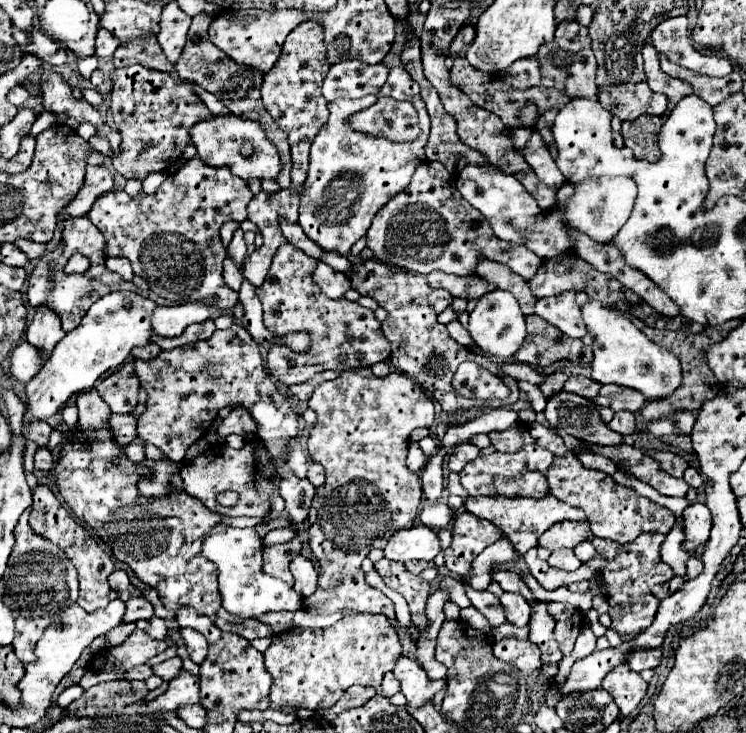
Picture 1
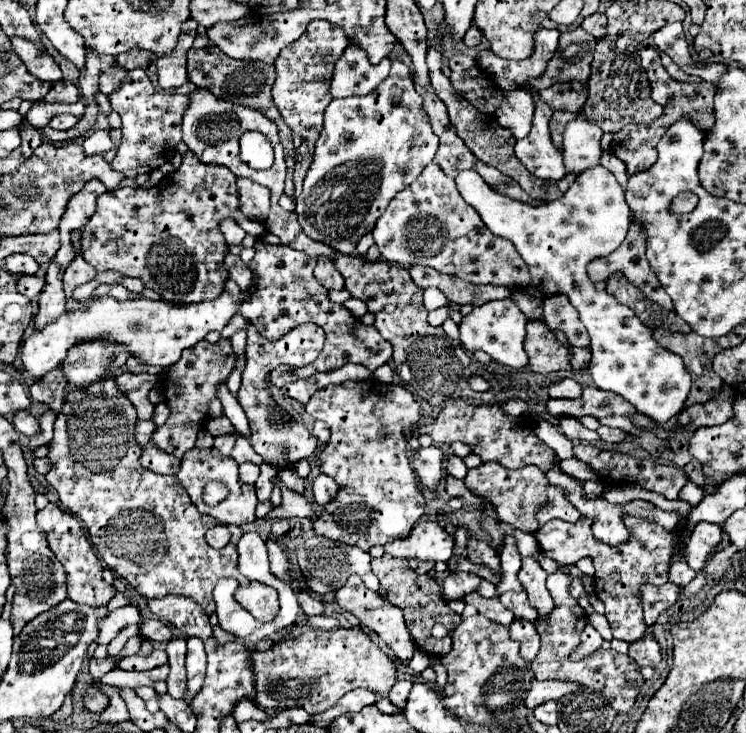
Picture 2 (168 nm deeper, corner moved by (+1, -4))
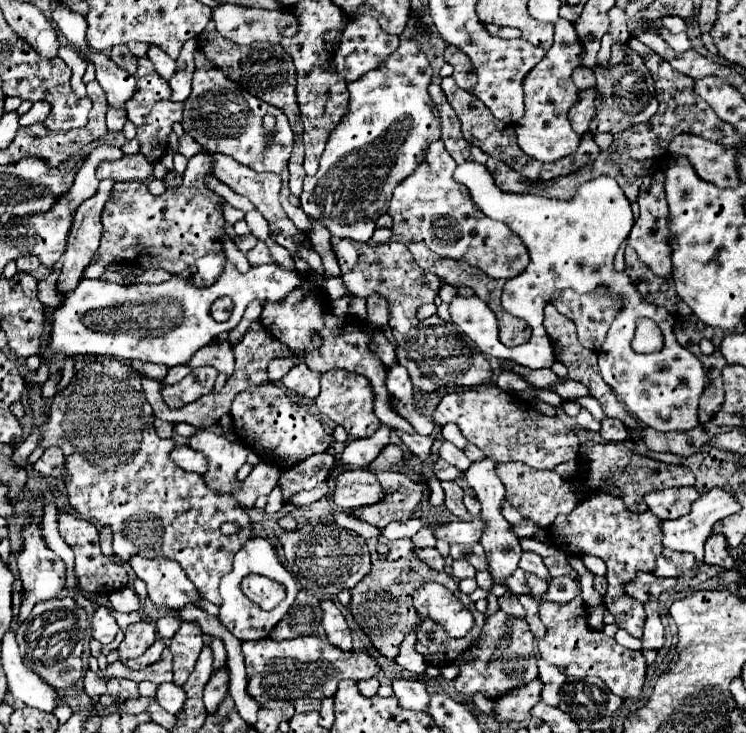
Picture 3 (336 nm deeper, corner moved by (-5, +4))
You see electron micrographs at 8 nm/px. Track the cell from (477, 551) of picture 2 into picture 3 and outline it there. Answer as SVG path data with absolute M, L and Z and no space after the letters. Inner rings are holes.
M443 481L441 483L445 489L445 507L459 519L463 521L471 521L473 515L467 511L467 507L463 505L463 489L455 483L455 481Z

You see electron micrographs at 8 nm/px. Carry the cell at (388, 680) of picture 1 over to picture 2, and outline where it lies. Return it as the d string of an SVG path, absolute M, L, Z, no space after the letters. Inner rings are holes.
M399 679L399 681L393 685L393 689L389 691L389 701L391 701L395 707L405 709L405 701L407 701L407 697L409 697L409 693L411 693L411 687L413 687L411 681Z

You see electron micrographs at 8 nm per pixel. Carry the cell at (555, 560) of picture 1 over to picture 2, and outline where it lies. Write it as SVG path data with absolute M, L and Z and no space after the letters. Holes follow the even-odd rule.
M557 571L547 577L547 589L553 597L555 609L545 619L535 621L535 629L541 635L541 649L537 657L531 661L535 679L537 681L571 681L571 683L579 683L581 687L601 691L617 713L627 713L635 705L637 693L641 691L643 681L645 681L639 671L639 665L633 663L629 655L621 655L613 649L605 649L605 651L597 649L595 653L587 655L581 661L571 659L571 653L581 643L579 629L587 625L587 613L581 609L577 599L569 595L569 581L571 577L565 575L563 571Z

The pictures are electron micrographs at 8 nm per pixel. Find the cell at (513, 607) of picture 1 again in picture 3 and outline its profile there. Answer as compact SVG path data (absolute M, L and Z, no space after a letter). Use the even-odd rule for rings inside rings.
M525 573L527 575L527 587L529 587L529 597L535 597L537 601L543 599L543 591L547 591L547 581L543 579L535 579L535 575Z

